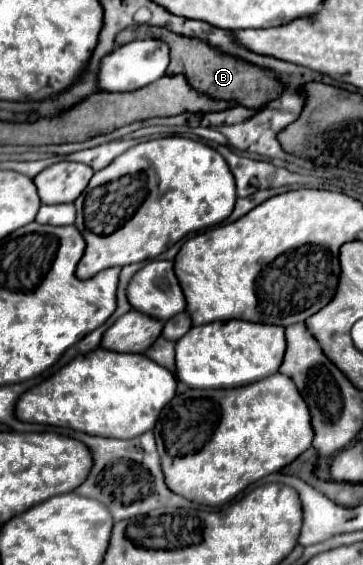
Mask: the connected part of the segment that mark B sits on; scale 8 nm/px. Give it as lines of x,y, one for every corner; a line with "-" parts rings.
133,25
133,27
127,27
125,31
119,31
117,33
117,39
115,43
117,45
125,45
129,41
135,41
135,39
159,39
163,43
169,45
171,49
171,63
167,67
167,75
185,75
189,85
203,93
203,95
209,95
211,99
221,99
221,101
235,101
237,105
243,105
247,109
257,109
257,107
263,107
267,101
275,99
277,97
277,79
273,73
261,69
261,67
255,67
251,63
245,63
245,61
237,61
235,57
229,57
229,55
221,55
217,49
209,47
205,41
199,41
199,39
189,39
189,37
181,37
165,27
151,27
151,25

